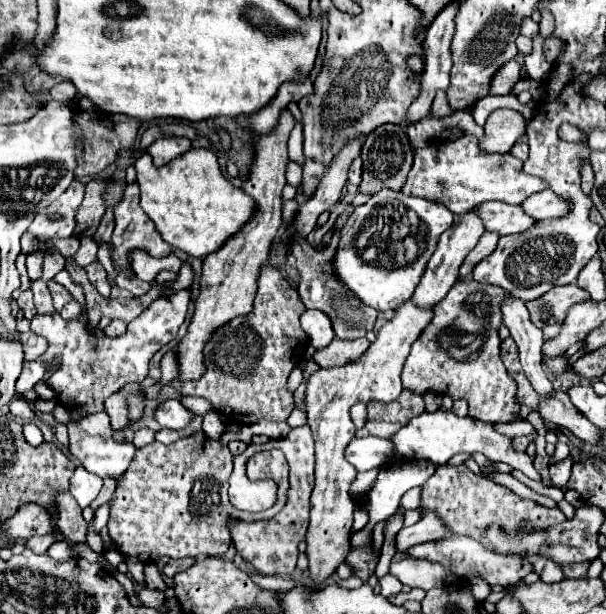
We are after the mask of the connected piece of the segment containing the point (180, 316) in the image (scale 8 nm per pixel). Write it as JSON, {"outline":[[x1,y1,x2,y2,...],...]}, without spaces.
{"outline":[[62,269,60,273,56,273,54,281,64,285,76,297,76,301,80,301,82,315,76,321,66,321,58,313,36,315,32,319,30,329,36,335,46,337,50,347,38,361,24,361,22,373,16,381,16,391,18,391,18,395,22,395,28,389,34,389,34,385,46,377,48,367,52,367,52,361,60,359,60,365,50,371,48,381,46,381,48,387,52,387,56,391,56,397,60,399,60,403,64,403,64,407,78,407,78,409,82,409,82,413,102,411,104,399,110,397,112,393,116,393,120,387,124,387,130,381,142,381,148,375,148,363,150,363,152,355,176,337,178,327,186,319,186,311,190,305,190,289,182,289,168,297,156,299,148,309,144,309,128,325,128,331,122,337,110,339,110,337,90,335,86,331,84,293,82,293,82,287,78,287,70,279,68,271]]}

